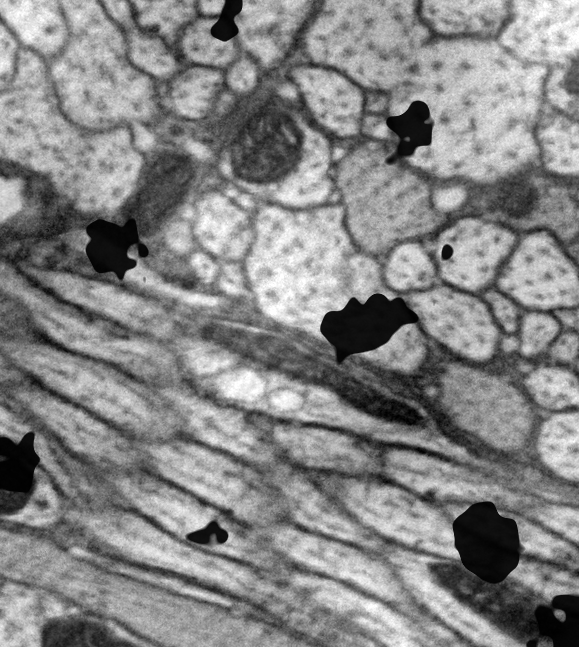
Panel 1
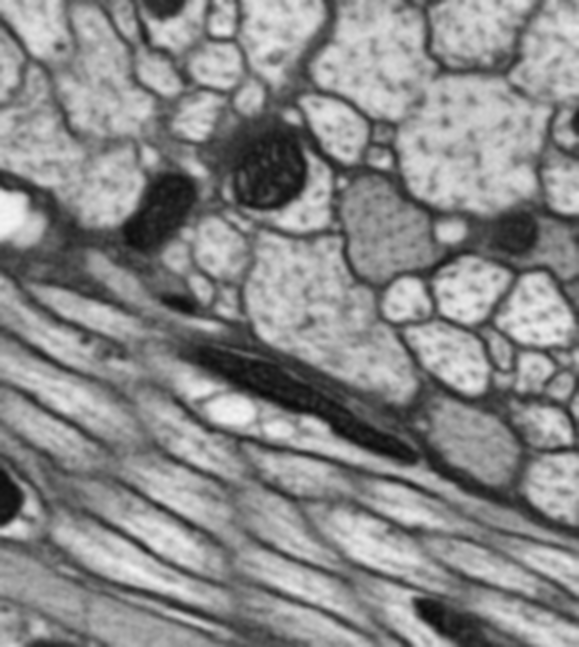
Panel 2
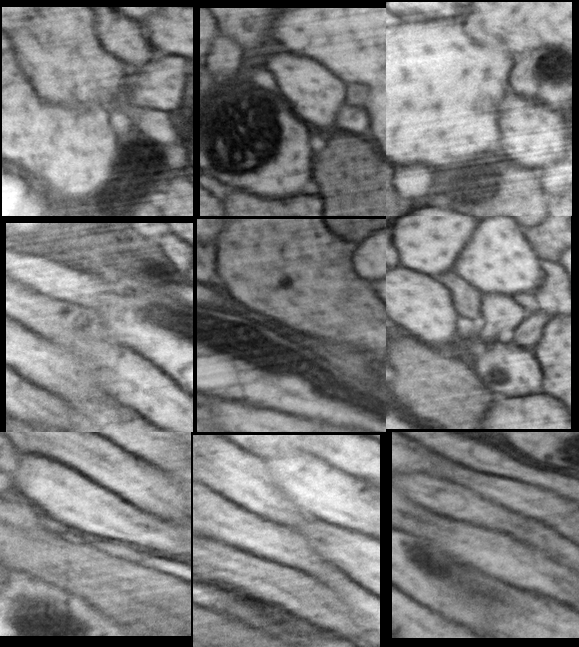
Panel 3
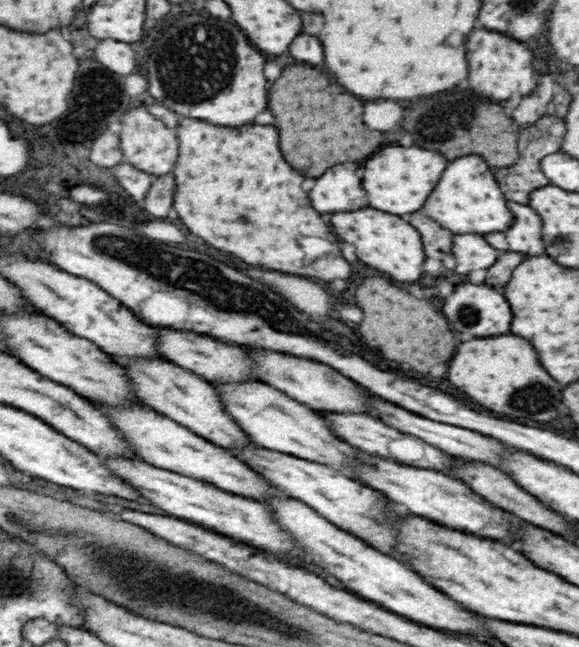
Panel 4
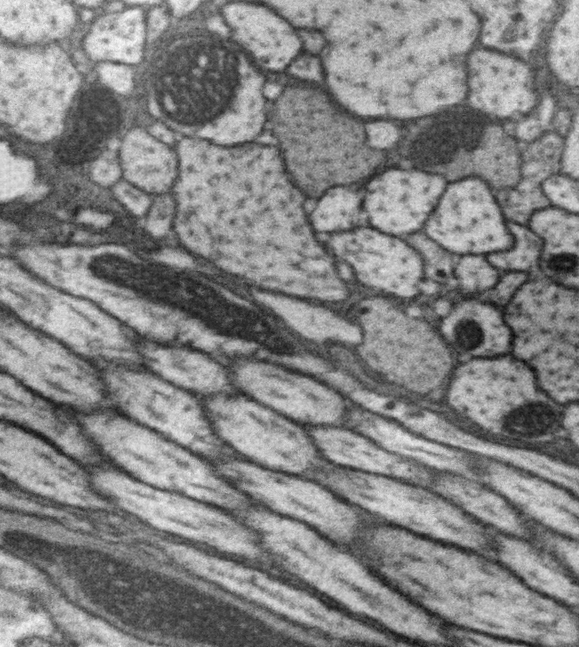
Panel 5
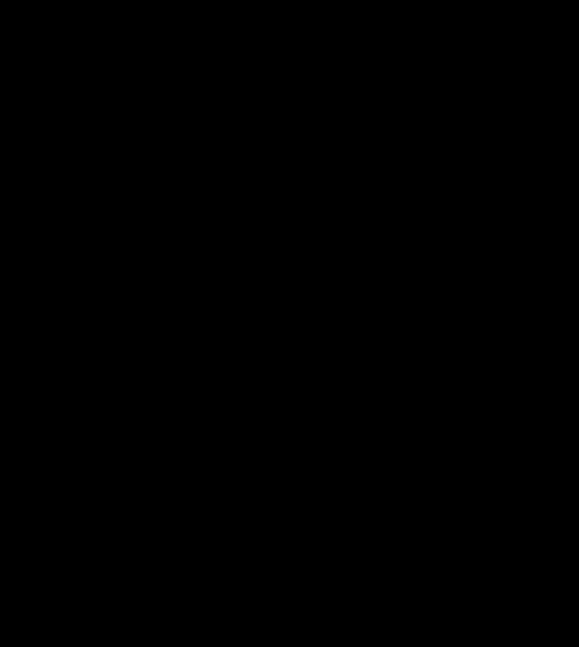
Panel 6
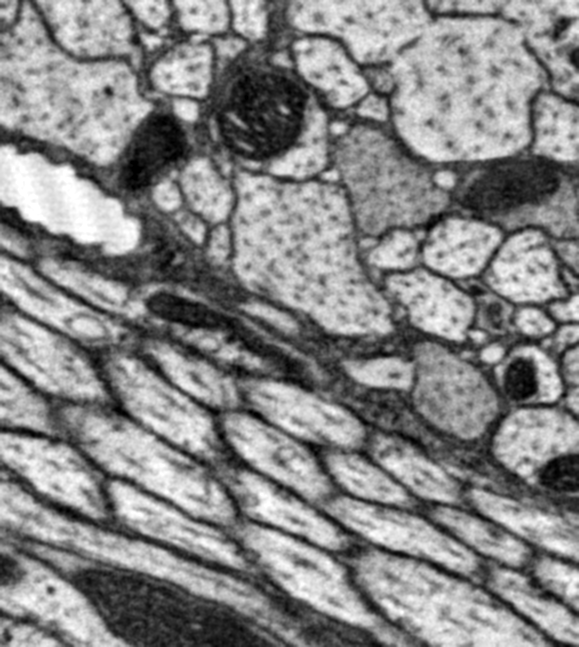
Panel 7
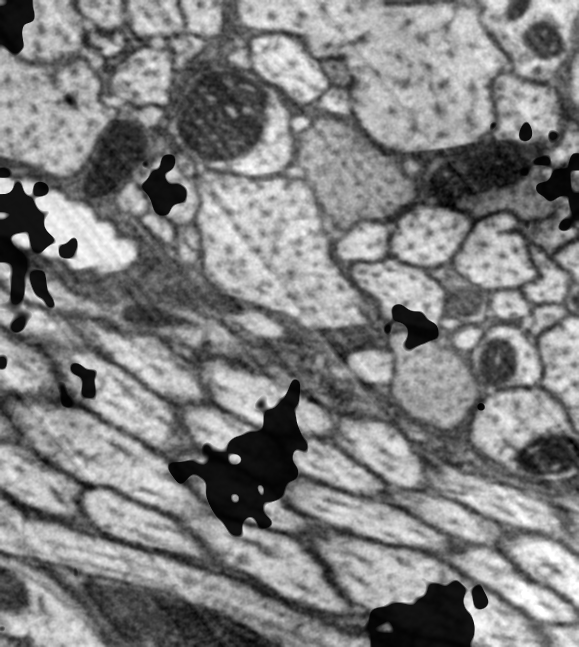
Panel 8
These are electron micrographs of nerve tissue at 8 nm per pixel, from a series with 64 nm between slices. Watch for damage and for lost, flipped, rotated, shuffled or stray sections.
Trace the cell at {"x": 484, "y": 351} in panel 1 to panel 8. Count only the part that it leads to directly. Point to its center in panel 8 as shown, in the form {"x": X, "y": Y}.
{"x": 405, "y": 296}

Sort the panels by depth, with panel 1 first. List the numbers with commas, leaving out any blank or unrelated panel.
1, 2, 3, 4, 5, 7, 8

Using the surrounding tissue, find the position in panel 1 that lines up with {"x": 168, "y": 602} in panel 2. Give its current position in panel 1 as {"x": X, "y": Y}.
{"x": 184, "y": 580}

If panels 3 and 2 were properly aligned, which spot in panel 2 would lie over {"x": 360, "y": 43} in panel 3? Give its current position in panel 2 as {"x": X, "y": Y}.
{"x": 386, "y": 81}

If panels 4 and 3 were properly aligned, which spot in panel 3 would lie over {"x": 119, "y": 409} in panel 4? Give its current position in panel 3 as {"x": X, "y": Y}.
{"x": 155, "y": 458}

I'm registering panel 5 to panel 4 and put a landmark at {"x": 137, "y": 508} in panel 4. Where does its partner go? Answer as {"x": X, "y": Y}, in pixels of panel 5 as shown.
{"x": 139, "y": 529}

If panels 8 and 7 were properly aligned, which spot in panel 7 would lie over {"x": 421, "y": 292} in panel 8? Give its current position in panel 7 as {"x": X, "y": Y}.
{"x": 446, "y": 302}

